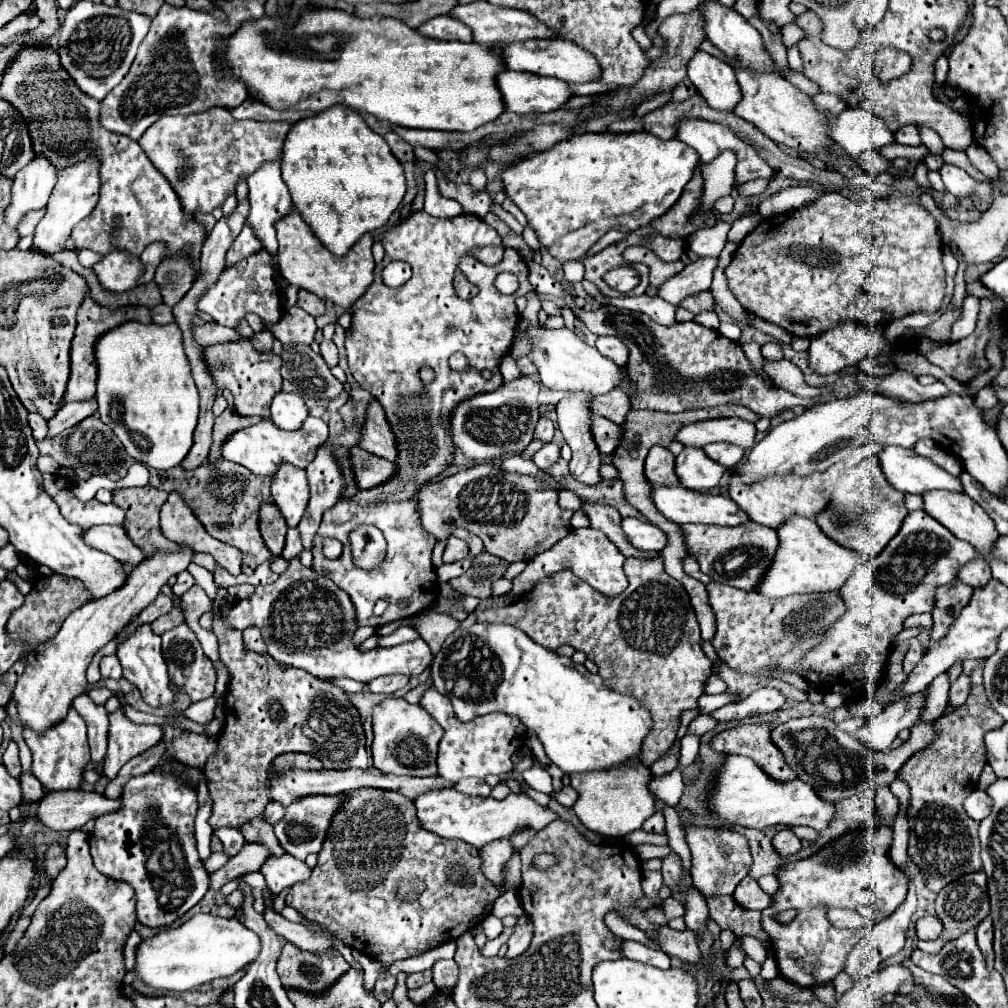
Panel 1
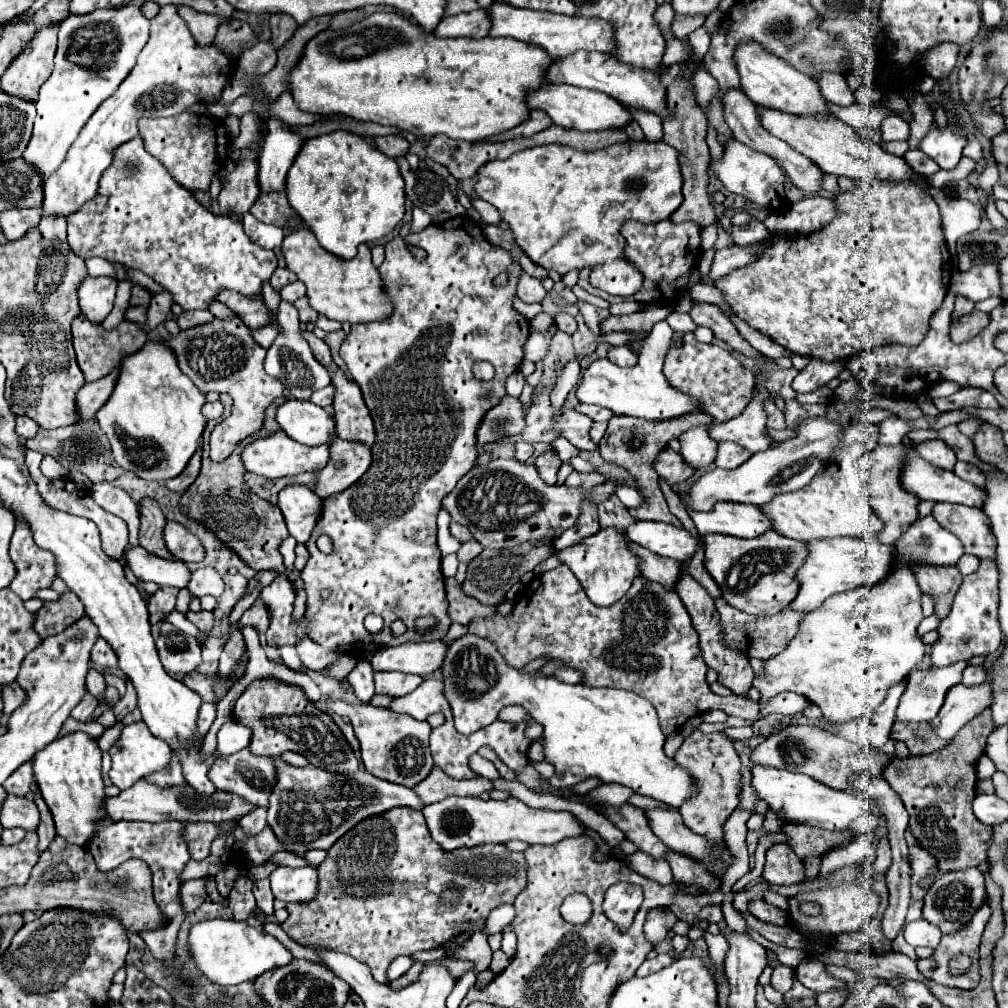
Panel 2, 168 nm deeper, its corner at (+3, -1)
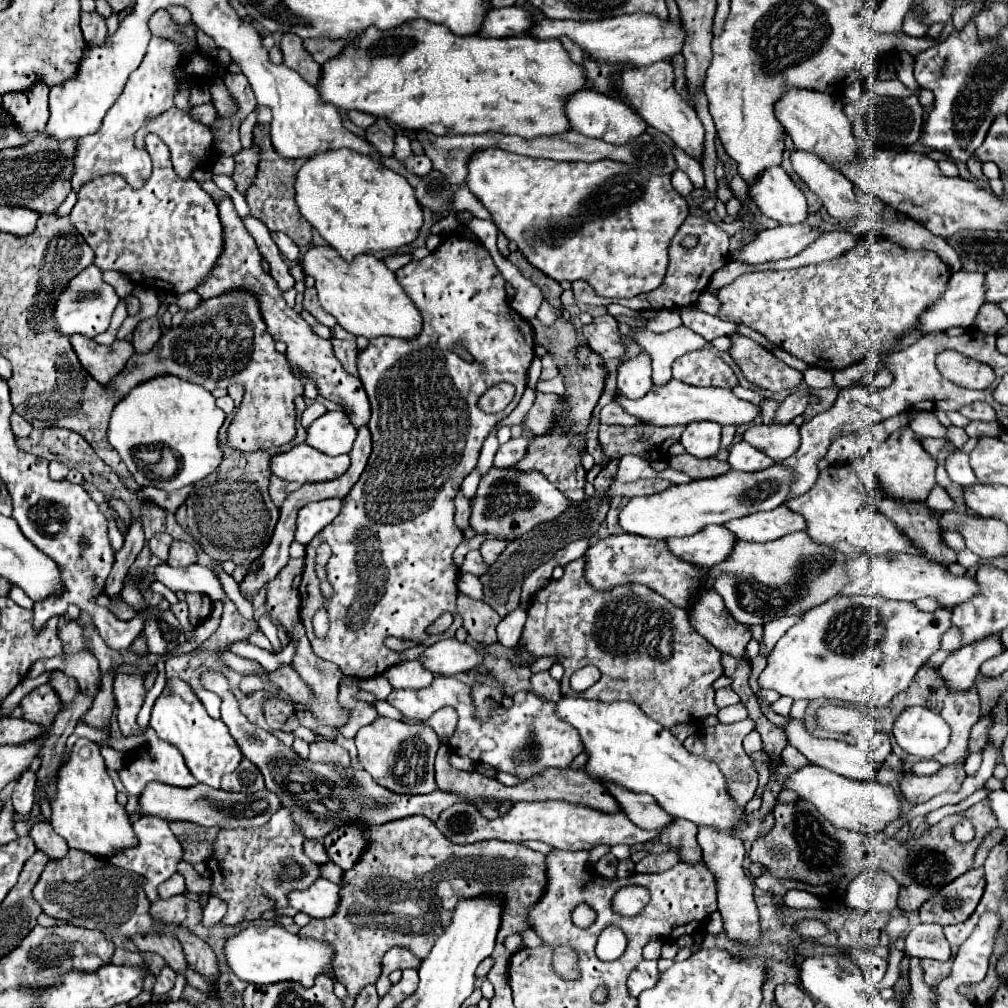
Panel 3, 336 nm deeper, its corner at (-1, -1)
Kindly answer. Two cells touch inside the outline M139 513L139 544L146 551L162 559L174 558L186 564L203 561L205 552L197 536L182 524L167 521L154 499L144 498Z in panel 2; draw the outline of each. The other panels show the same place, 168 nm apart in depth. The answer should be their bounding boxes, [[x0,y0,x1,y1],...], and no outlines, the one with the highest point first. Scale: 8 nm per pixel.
[[139,498,173,559],[163,521,205,564]]

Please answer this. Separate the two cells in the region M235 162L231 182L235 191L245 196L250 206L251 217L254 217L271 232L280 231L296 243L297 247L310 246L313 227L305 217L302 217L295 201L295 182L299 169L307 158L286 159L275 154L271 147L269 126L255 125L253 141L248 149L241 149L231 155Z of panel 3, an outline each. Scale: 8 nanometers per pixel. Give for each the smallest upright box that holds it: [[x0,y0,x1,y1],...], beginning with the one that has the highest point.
[[245,124,313,248],[231,140,261,196]]

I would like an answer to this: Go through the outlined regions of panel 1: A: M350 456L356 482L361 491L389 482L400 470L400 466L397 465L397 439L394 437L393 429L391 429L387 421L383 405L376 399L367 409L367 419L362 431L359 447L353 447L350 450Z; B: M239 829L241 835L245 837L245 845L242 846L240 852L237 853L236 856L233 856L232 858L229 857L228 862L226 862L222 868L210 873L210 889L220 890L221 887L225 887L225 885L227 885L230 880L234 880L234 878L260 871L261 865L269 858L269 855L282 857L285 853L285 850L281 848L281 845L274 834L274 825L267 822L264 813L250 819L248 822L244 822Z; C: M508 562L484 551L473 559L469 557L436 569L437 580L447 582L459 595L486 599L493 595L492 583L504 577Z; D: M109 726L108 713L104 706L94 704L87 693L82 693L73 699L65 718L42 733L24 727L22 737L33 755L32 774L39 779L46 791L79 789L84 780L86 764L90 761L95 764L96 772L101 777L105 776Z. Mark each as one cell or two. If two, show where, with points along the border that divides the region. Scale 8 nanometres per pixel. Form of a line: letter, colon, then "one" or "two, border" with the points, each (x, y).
A: two, border (359, 447), (363, 447), (370, 453), (396, 463)
B: two, border (246, 842), (259, 841), (269, 849), (270, 854)
C: two, border (472, 559), (471, 564), (463, 573), (450, 578), (447, 582)
D: two, border (71, 705), (84, 719), (90, 760)

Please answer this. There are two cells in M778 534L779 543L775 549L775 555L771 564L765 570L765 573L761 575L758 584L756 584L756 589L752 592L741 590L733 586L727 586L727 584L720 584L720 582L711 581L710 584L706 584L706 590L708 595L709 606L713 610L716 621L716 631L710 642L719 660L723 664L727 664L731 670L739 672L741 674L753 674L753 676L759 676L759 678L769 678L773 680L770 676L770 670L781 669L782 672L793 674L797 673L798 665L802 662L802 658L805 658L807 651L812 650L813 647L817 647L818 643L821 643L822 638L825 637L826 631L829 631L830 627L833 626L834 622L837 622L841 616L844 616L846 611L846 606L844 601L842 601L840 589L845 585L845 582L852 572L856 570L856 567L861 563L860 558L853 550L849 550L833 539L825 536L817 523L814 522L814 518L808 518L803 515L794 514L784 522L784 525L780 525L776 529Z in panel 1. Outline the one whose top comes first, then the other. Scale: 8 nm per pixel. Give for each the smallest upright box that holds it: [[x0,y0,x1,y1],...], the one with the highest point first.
[[754,514,861,598],[706,581,846,680]]

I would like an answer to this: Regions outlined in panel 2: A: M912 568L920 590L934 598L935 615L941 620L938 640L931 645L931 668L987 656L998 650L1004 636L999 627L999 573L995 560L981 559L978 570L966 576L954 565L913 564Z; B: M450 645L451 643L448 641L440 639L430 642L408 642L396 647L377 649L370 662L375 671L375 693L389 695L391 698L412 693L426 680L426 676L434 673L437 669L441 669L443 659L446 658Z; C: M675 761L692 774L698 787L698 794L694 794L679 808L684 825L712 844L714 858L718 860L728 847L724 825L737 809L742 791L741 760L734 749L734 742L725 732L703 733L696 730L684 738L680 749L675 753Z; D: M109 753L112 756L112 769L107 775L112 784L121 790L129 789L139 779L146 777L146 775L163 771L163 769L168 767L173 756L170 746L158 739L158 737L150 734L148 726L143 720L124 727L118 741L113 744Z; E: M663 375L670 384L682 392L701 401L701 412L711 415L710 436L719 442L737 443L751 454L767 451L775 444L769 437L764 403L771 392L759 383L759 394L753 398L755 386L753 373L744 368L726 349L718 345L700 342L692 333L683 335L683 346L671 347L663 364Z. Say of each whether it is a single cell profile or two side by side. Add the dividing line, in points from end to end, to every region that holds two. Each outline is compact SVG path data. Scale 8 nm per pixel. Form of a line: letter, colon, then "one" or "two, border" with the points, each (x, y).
A: two, border (963, 576), (952, 599), (949, 611), (943, 620)
B: two, border (375, 672), (398, 670), (418, 674), (425, 678)
C: one
D: one
E: two, border (752, 397), (751, 401), (736, 416), (721, 423), (712, 424)

